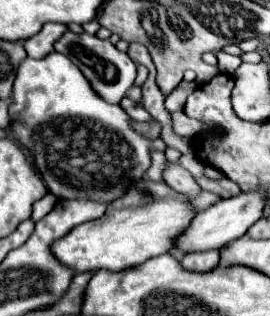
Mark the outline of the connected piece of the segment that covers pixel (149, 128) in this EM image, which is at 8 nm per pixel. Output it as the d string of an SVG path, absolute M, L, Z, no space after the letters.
M130 121L130 125L132 125L132 129L136 131L136 133L140 133L142 137L146 137L146 139L158 139L160 137L160 131L162 131L162 125L158 123L158 121L148 121L148 123L138 123L138 121Z

